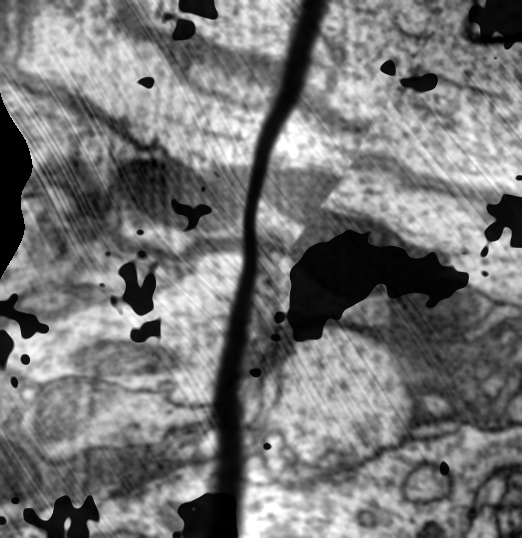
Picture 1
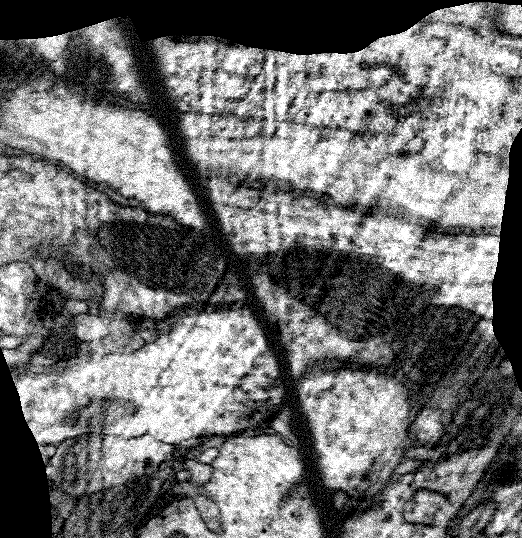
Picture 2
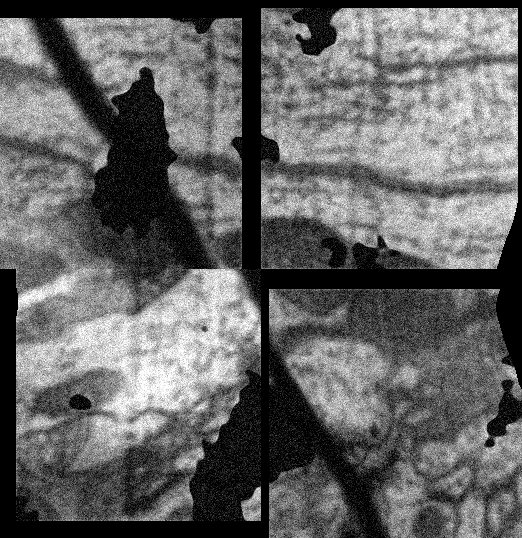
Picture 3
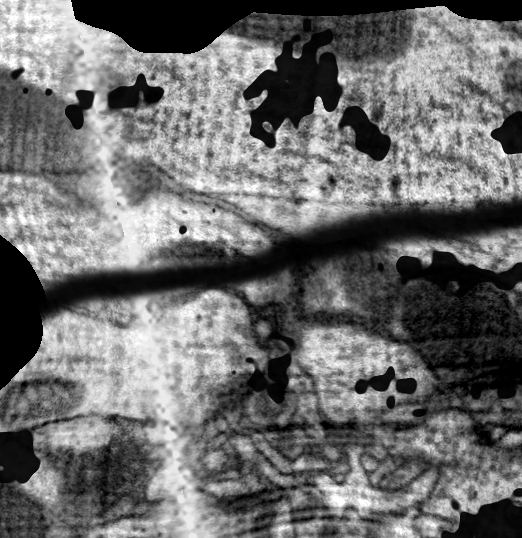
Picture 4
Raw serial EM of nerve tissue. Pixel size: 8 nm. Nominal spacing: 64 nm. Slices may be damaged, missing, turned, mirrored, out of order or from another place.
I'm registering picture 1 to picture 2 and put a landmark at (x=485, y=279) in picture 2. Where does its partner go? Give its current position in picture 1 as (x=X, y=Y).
(x=493, y=254)

